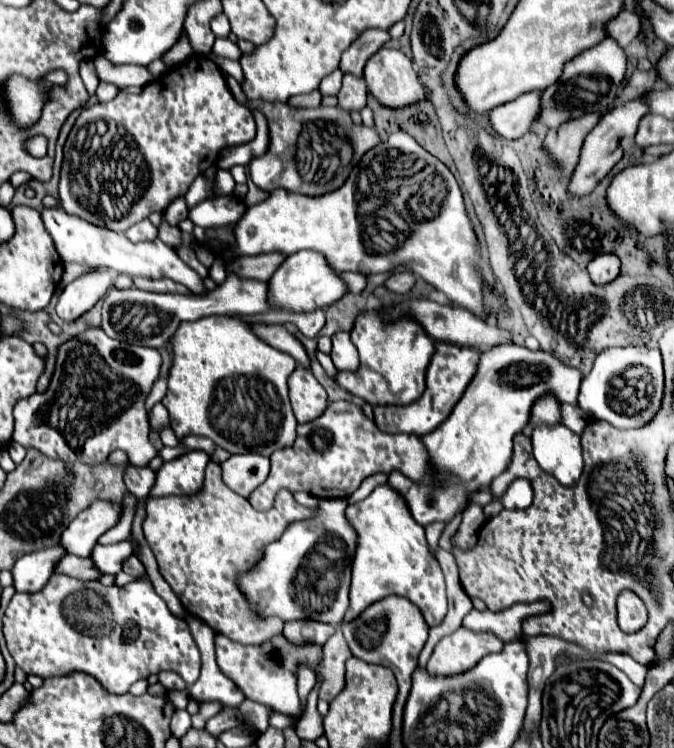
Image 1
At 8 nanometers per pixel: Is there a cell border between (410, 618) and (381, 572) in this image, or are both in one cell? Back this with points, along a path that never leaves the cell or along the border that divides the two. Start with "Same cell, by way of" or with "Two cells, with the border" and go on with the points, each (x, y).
Two cells, with the border (343, 622), (357, 619), (370, 605), (390, 595), (395, 595), (409, 599), (419, 609), (419, 612), (422, 612), (424, 621), (426, 621), (429, 628)

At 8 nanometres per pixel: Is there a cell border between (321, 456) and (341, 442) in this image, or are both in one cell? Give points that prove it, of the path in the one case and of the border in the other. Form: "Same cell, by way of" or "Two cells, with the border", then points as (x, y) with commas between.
Same cell, by way of (321, 462), (344, 463), (350, 451)

